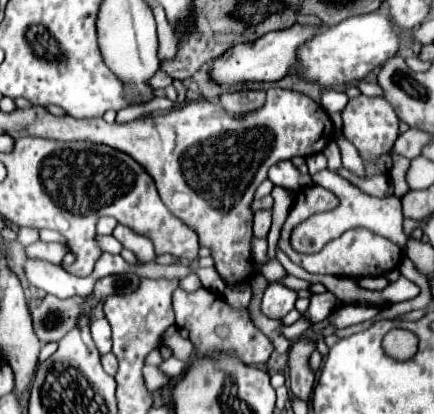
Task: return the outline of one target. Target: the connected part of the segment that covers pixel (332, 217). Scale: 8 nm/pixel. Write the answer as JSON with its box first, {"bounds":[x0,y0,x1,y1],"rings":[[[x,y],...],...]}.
{"bounds":[292,169,408,253],"rings":[[[328,169],[316,173],[312,177],[312,181],[316,185],[322,185],[324,189],[330,189],[340,199],[340,209],[315,214],[308,217],[306,221],[302,221],[302,225],[294,227],[292,247],[298,253],[318,253],[328,241],[332,241],[334,237],[342,235],[346,229],[354,229],[354,227],[366,227],[366,229],[370,229],[374,233],[380,233],[382,237],[386,237],[390,241],[396,241],[396,245],[402,245],[402,251],[406,253],[406,241],[408,239],[406,239],[404,229],[402,229],[404,217],[402,217],[402,205],[400,205],[398,197],[390,195],[390,197],[378,199],[378,197],[372,197],[372,195],[366,195],[364,191],[354,187],[348,179],[344,179],[338,173],[332,173]]]}

